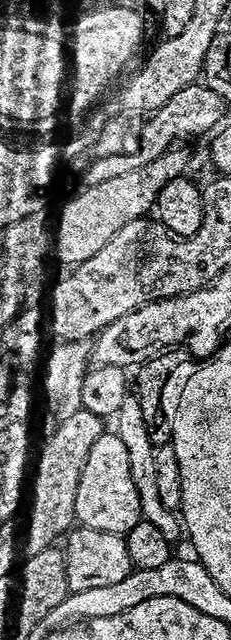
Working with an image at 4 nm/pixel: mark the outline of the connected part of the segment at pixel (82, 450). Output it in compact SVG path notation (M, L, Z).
M80 409L71 415L71 419L56 422L55 428L57 430L46 439L41 454L38 457L36 454L31 469L31 488L27 493L29 526L25 529L26 554L50 548L56 542L53 541L56 537L61 539L68 534L75 521L75 491L79 491L79 475L83 475L83 463L87 463L87 455L95 445L95 439L106 432L107 425L99 415Z

